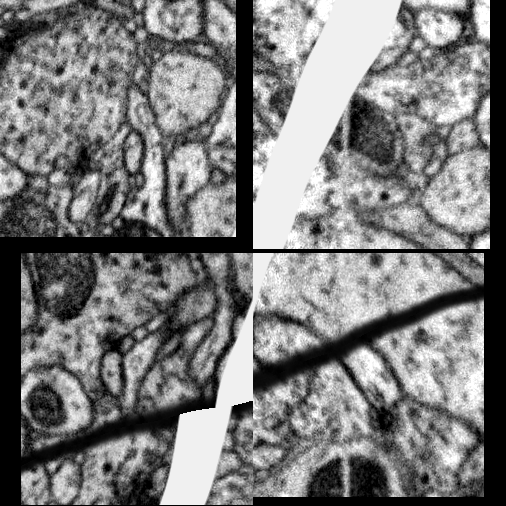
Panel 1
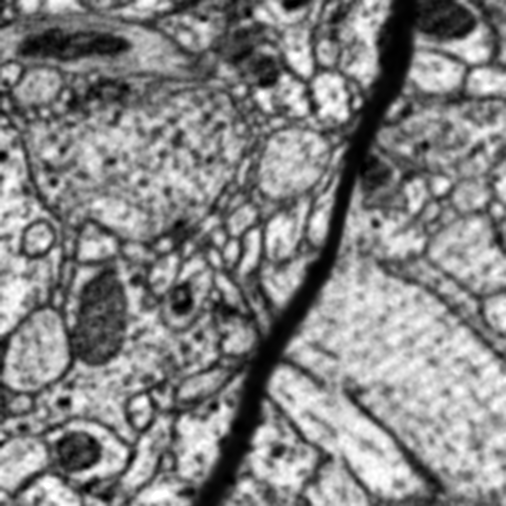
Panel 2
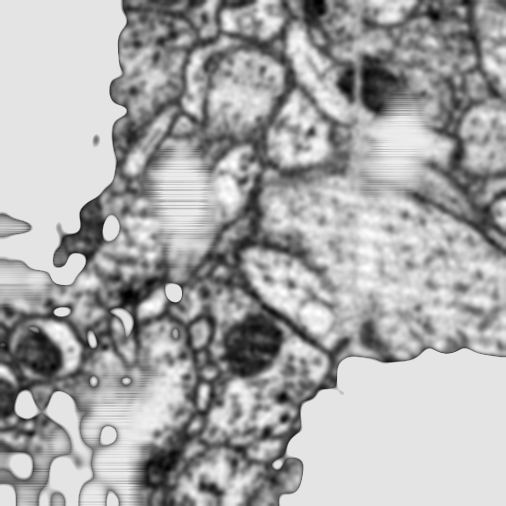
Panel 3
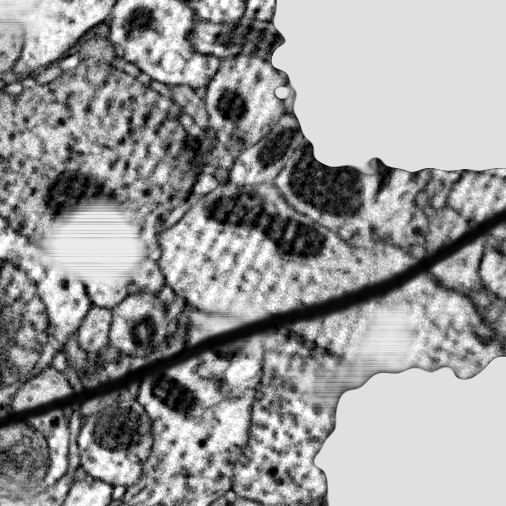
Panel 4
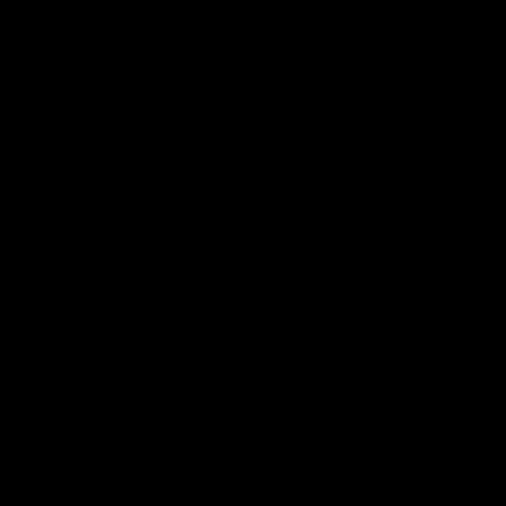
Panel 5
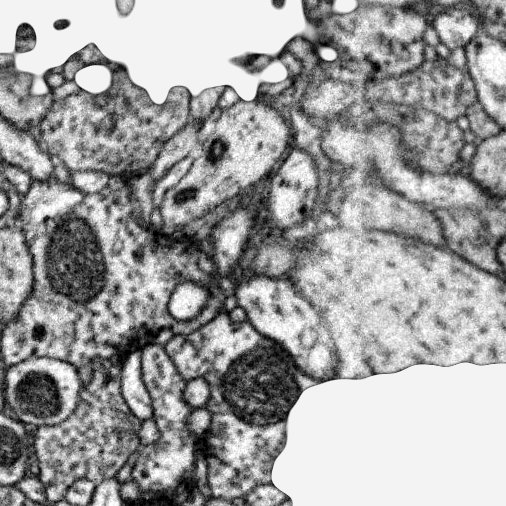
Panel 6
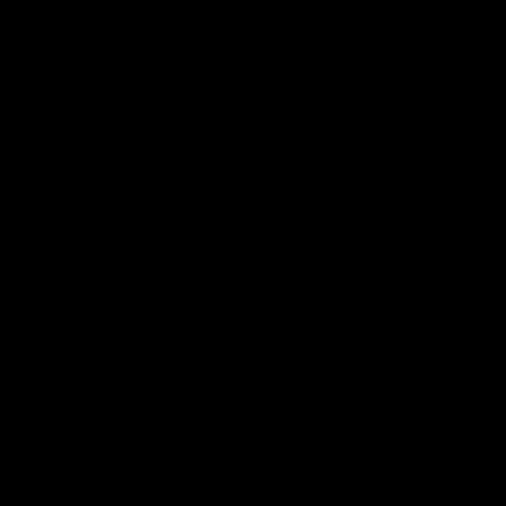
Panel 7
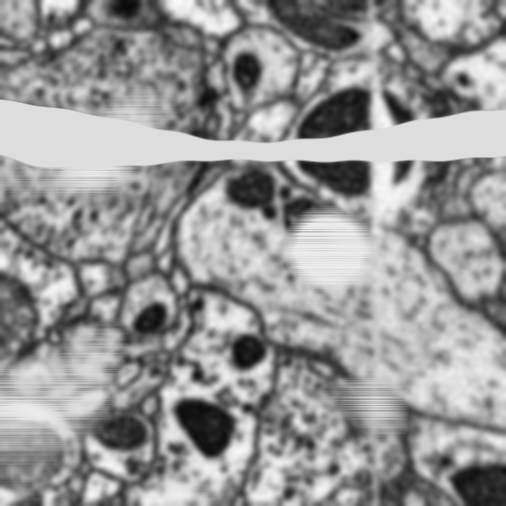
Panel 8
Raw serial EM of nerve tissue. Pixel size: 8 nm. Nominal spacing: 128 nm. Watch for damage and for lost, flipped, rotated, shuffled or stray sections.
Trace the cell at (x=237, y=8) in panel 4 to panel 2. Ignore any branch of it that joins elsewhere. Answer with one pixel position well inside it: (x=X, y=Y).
(x=331, y=103)

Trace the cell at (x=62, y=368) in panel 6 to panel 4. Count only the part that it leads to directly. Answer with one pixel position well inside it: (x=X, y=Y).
(x=114, y=444)

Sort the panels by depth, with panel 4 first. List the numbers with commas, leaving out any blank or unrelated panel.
4, 8, 2, 1, 3, 6

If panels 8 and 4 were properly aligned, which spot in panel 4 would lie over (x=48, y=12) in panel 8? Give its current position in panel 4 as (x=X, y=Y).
(x=32, y=51)

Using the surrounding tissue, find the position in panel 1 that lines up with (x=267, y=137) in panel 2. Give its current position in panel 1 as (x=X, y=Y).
(x=154, y=52)

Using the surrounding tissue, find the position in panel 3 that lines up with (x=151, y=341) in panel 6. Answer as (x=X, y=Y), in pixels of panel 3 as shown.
(x=146, y=294)

